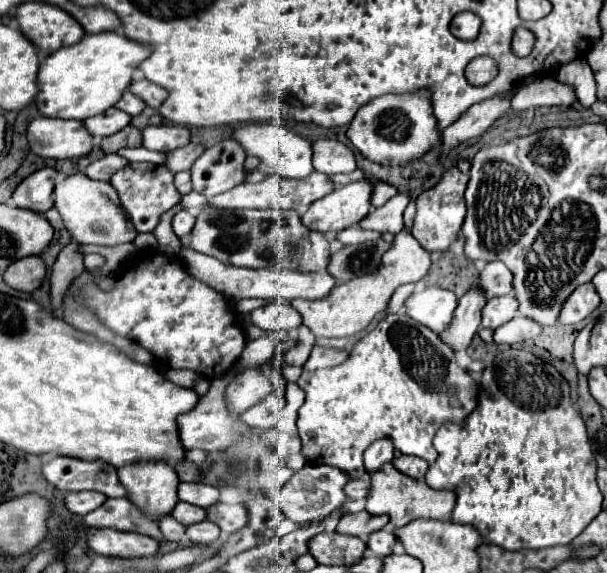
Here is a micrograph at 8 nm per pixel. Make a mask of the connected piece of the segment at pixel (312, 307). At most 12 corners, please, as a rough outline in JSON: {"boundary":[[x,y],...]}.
{"boundary":[[398,232],[380,266],[292,306],[314,336],[356,336],[432,264]]}

